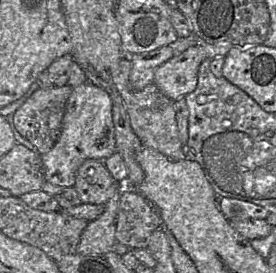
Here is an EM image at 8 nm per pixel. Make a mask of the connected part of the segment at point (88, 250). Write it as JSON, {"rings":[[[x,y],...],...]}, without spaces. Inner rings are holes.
{"rings":[[[117,184],[115,193],[105,204],[103,214],[88,223],[81,235],[77,253],[104,257],[106,253],[114,251],[116,219],[123,189],[120,184]]]}

